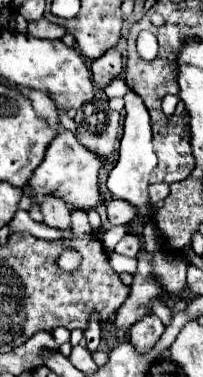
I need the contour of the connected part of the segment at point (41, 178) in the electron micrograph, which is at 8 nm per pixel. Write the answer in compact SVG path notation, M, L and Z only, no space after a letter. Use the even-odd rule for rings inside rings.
M16 86L16 90L20 90L26 98L30 98L34 102L34 110L40 112L44 116L44 120L48 120L48 124L52 124L58 130L58 136L52 140L52 144L46 150L44 162L36 168L36 174L28 182L32 198L36 198L36 202L42 204L44 196L56 196L56 198L64 200L66 204L70 204L76 210L90 210L90 208L96 208L98 204L102 204L104 196L102 196L100 186L98 186L98 170L102 166L100 158L94 152L86 150L76 140L76 136L72 132L68 132L60 126L56 106L54 106L52 98L46 92L38 92L38 90L24 88L24 86Z

